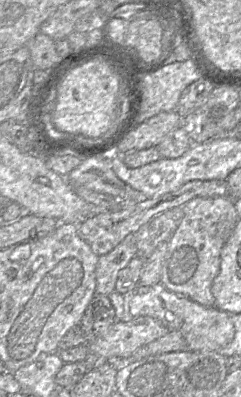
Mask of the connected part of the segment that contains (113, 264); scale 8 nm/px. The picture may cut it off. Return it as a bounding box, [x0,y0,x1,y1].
[96,234,137,295]

